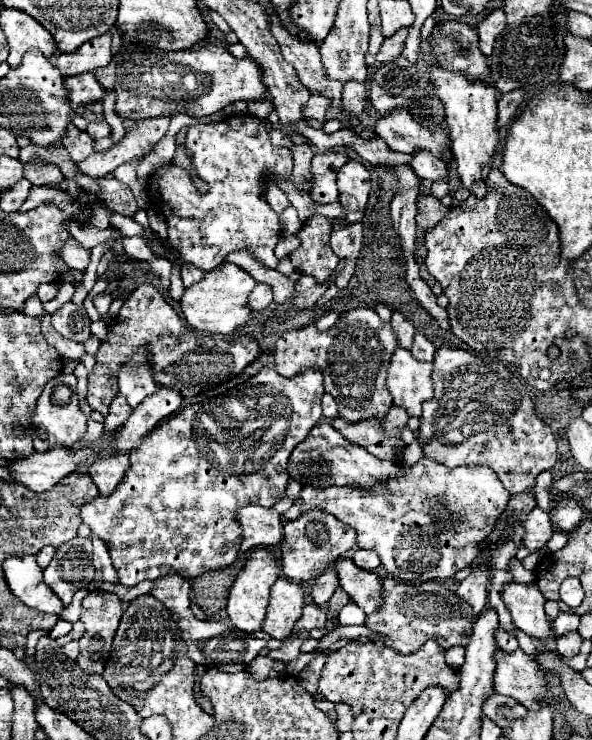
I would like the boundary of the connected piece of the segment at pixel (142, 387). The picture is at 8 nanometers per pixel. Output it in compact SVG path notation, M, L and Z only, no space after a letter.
M137 350L137 354L133 354L133 358L119 370L119 392L127 398L131 408L135 408L155 390L157 384L149 376L147 350Z

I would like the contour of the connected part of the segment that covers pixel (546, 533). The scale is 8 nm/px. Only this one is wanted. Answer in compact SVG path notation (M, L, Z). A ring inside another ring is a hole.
M535 506L527 520L525 520L525 536L523 536L523 544L531 550L531 552L537 552L541 550L547 540L551 538L553 534L553 528L551 528L551 520L549 520L549 514L545 510L541 510L539 506Z

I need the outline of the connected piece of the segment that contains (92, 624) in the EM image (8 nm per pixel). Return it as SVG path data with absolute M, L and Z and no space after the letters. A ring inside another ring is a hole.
M89 592L83 600L81 622L85 624L85 636L79 640L81 654L77 664L87 674L101 674L105 658L109 656L115 630L123 614L123 604L115 594Z

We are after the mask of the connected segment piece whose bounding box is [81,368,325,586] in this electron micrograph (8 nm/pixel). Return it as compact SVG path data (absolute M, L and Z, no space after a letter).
M263 368L231 394L225 394L223 402L217 396L209 402L185 406L157 426L139 450L131 454L131 470L121 488L111 496L97 496L81 508L81 518L91 528L91 534L109 546L119 582L135 586L173 572L191 580L203 572L233 564L241 546L241 528L233 518L237 506L243 506L243 502L273 506L285 494L289 480L287 458L305 440L311 426L321 420L323 392L323 378L317 370L307 370L297 378L281 378L277 370Z

